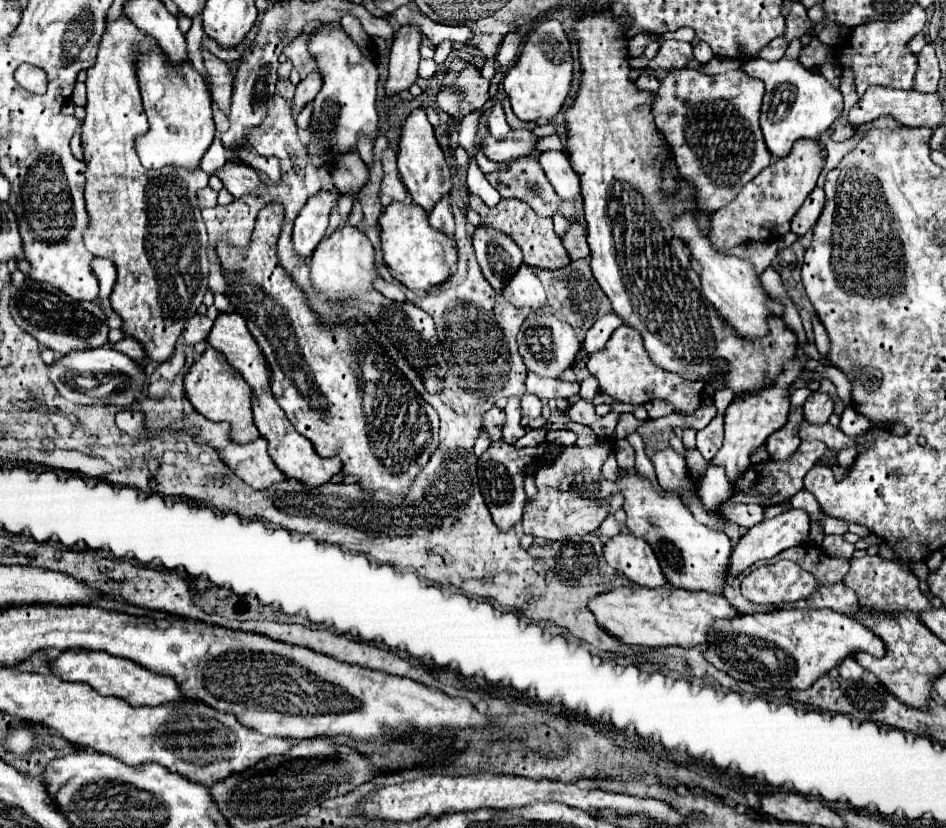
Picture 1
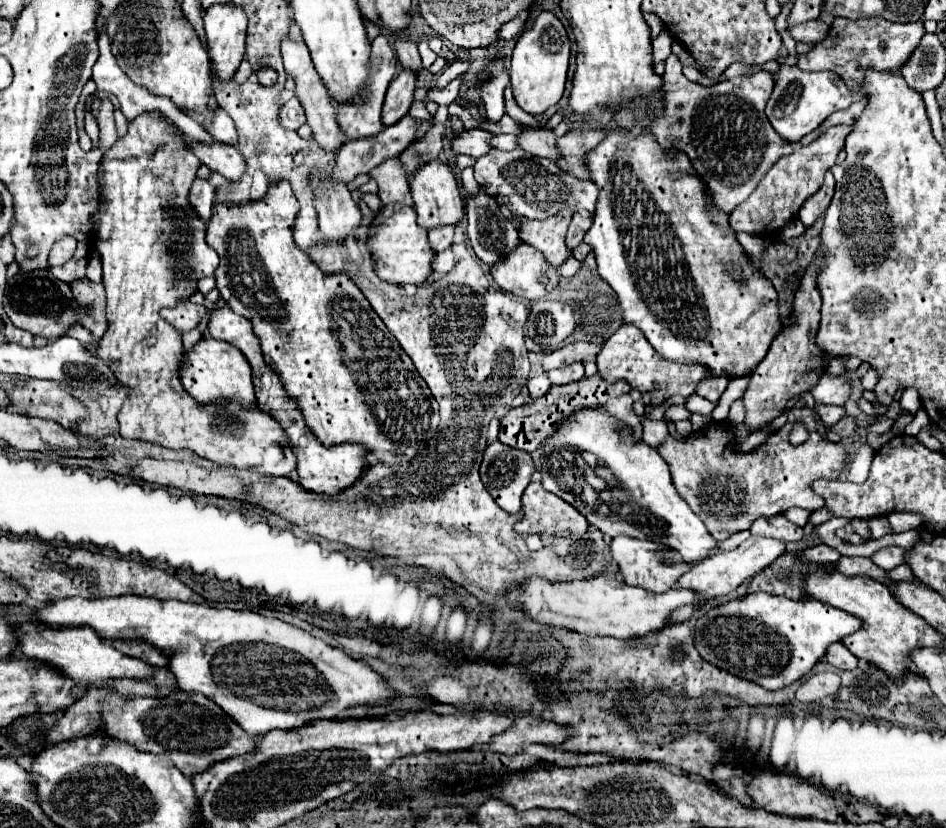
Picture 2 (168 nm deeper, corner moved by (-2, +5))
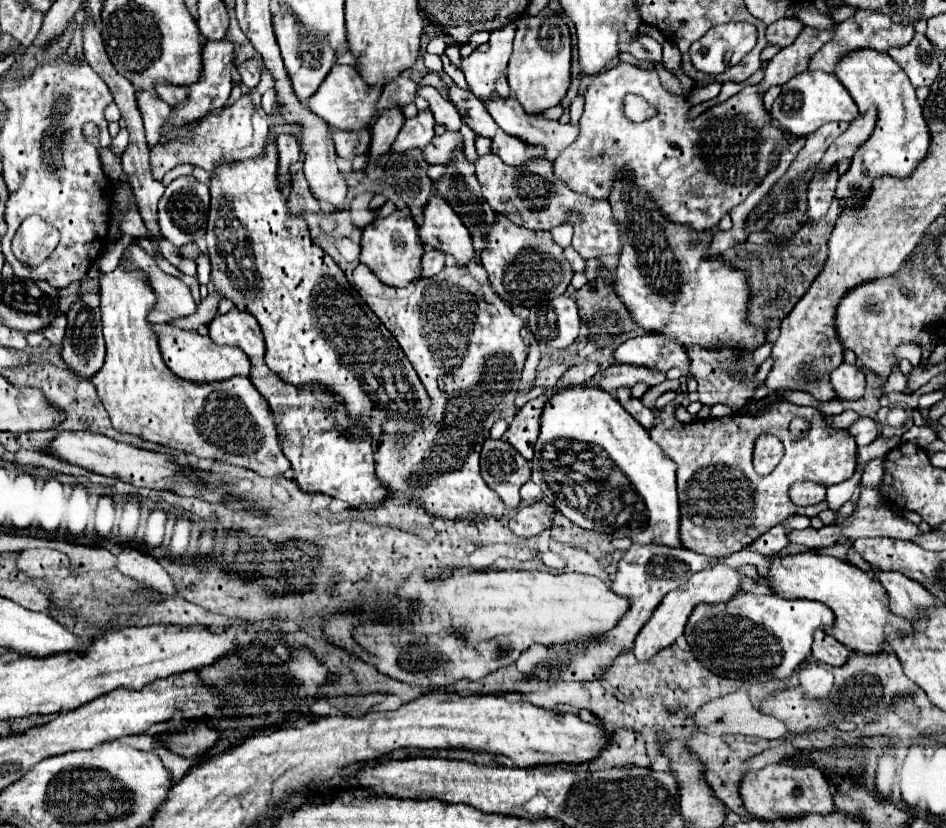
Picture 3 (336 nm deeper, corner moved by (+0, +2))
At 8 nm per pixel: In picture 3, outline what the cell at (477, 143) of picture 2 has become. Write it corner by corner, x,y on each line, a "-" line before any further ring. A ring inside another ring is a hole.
445,131
441,137
433,137
433,141
423,149
425,159
435,165
435,163
449,163
453,159
453,151
463,147
463,135

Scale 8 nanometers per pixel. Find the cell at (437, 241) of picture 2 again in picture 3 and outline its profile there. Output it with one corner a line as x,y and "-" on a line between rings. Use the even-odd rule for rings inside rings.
431,249
423,255
423,273
421,273
421,277
433,277
443,267
445,267
445,253

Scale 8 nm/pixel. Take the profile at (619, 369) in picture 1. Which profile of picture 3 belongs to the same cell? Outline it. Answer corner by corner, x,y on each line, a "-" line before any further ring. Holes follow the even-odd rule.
647,333
641,337
633,337
619,345
613,357
617,365
639,365
661,373
667,373
669,369
677,367
689,375
689,359
685,349
677,341
671,341
661,335

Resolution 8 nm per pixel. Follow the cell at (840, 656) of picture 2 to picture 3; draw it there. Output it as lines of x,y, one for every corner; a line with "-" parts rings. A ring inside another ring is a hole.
817,631
815,633
815,641
813,641
813,653
811,653
817,661
825,663
825,665
833,665
833,667
841,667
845,665
847,657
849,657
849,649
843,647
837,639
833,639
831,635
827,635
825,631

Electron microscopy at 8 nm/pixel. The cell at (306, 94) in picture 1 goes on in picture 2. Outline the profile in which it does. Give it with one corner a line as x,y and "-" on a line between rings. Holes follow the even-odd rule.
293,96
279,112
279,122
287,130
299,130
305,124
305,110
299,104
299,100

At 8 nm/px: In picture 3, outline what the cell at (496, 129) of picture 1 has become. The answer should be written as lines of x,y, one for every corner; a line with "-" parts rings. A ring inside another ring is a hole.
515,23
501,27
491,33
489,51
473,51
467,59
461,59
461,69
469,83
469,91
481,99
481,103
493,101
495,81
507,71
507,61
511,57
511,45
515,37

